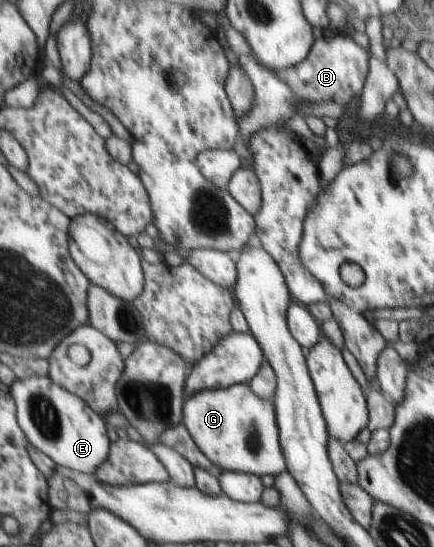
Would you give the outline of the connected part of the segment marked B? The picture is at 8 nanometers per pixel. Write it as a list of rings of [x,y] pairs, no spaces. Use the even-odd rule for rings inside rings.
[[[334,36],[330,40],[316,40],[307,59],[290,69],[278,71],[280,80],[290,86],[290,90],[304,100],[312,103],[336,102],[349,104],[354,96],[359,96],[369,70],[370,51],[354,41],[350,36]]]

